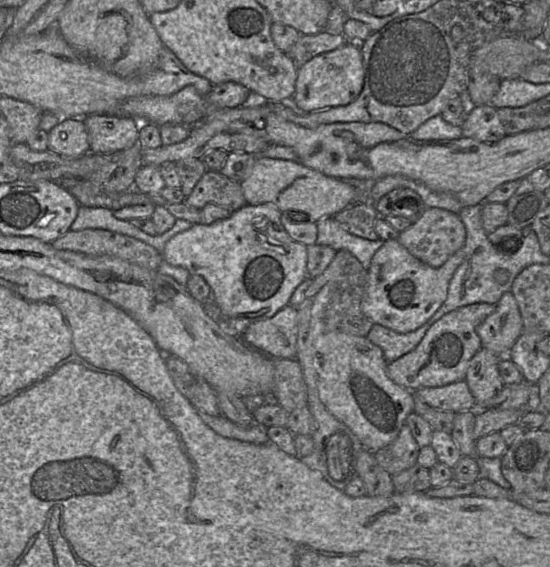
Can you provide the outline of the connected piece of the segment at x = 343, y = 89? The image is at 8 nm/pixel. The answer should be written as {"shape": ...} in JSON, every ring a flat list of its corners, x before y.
{"shape":[[348,41,339,48,313,57,297,69,295,92,290,102,301,112,315,112,353,102,364,86,362,52,357,42]]}

